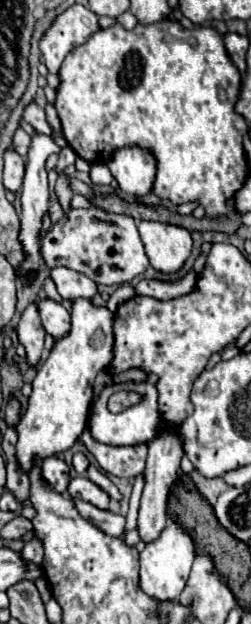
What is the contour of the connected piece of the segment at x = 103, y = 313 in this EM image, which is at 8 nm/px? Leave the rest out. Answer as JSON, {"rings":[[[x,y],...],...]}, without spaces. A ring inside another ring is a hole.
{"rings":[[[76,299],[70,315],[72,329],[68,337],[56,341],[46,363],[38,369],[32,381],[28,407],[16,425],[16,463],[26,473],[30,473],[30,469],[44,459],[72,449],[72,445],[80,439],[92,405],[92,383],[96,373],[110,367],[114,359],[114,315],[106,307],[92,305],[88,299]]]}

